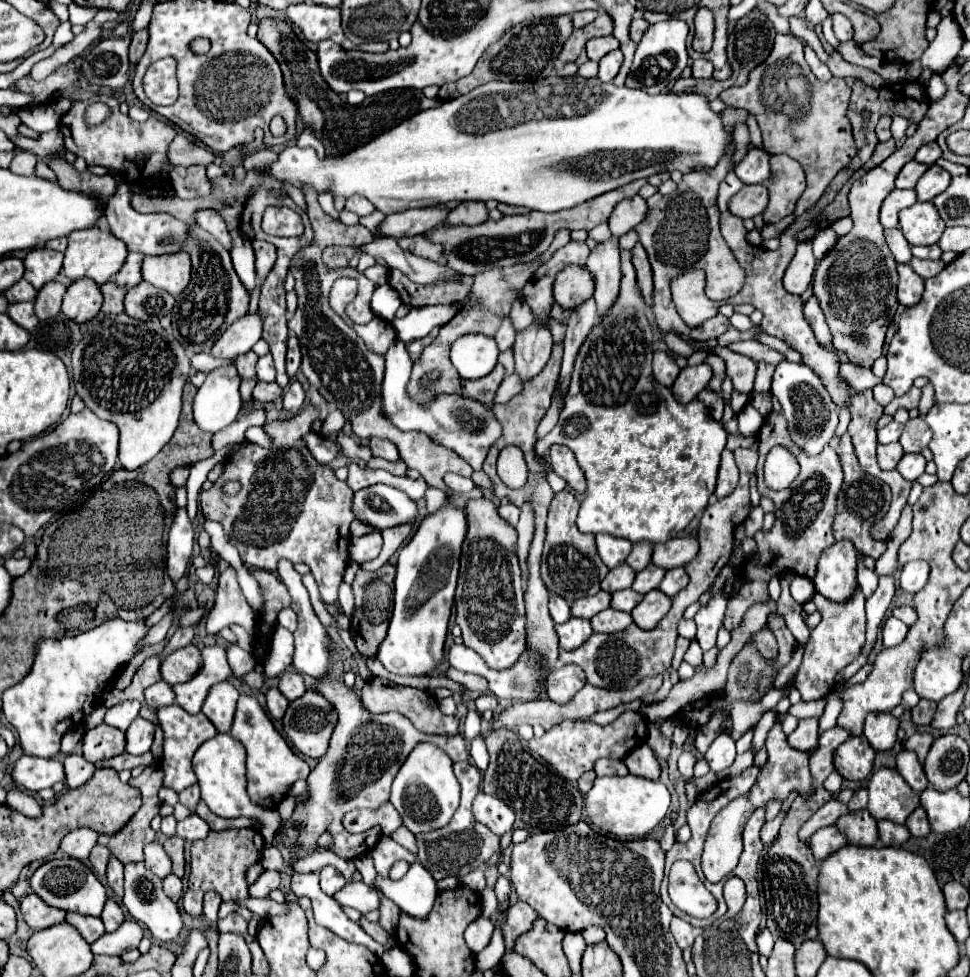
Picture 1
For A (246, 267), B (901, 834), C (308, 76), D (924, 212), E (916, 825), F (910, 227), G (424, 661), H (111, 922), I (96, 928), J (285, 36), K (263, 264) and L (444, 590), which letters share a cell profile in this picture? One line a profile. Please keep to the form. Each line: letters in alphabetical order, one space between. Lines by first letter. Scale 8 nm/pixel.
A
B
C J
D F
E
G L
H
I
K

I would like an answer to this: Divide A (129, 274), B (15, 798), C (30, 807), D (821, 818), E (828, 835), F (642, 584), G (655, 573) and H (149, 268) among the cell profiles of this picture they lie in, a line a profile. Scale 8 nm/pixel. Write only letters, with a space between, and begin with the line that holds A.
A
B C
D
E
F G
H

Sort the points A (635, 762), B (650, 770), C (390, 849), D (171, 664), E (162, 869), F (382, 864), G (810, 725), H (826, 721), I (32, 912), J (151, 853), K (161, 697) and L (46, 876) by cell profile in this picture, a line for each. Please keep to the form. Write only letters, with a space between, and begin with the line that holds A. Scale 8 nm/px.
A B
C F
D
E J
G
H
I
K
L

